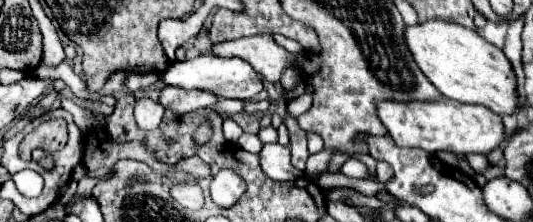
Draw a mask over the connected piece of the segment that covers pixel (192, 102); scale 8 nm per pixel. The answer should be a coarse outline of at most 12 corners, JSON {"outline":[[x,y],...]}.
{"outline":[[164,87],[160,103],[174,113],[212,107],[218,95]]}

